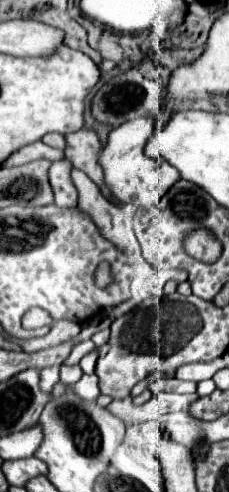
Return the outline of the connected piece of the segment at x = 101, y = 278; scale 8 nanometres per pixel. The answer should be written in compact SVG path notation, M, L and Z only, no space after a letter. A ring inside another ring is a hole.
M102 261L98 265L98 271L96 271L96 285L98 287L108 287L112 283L112 271L110 271L110 263L108 261Z

